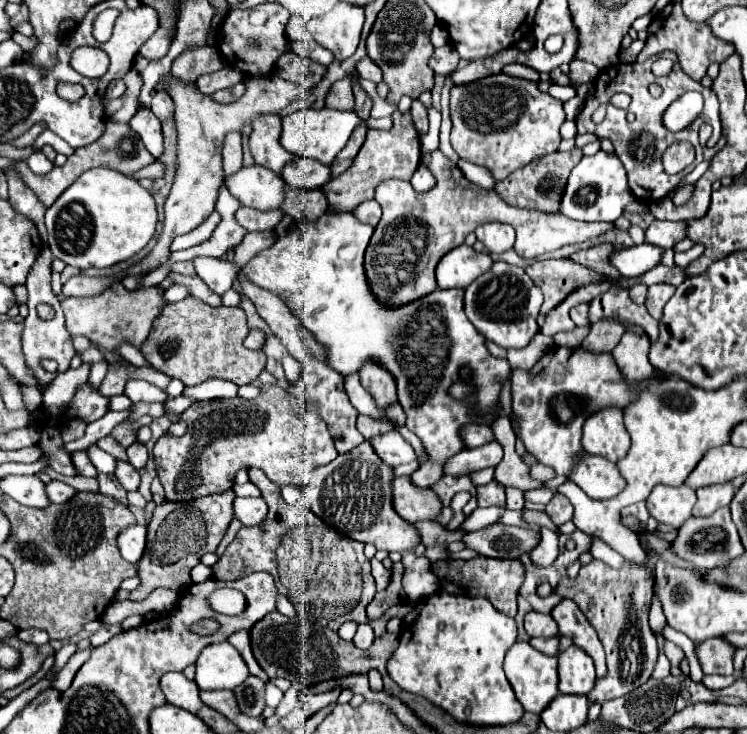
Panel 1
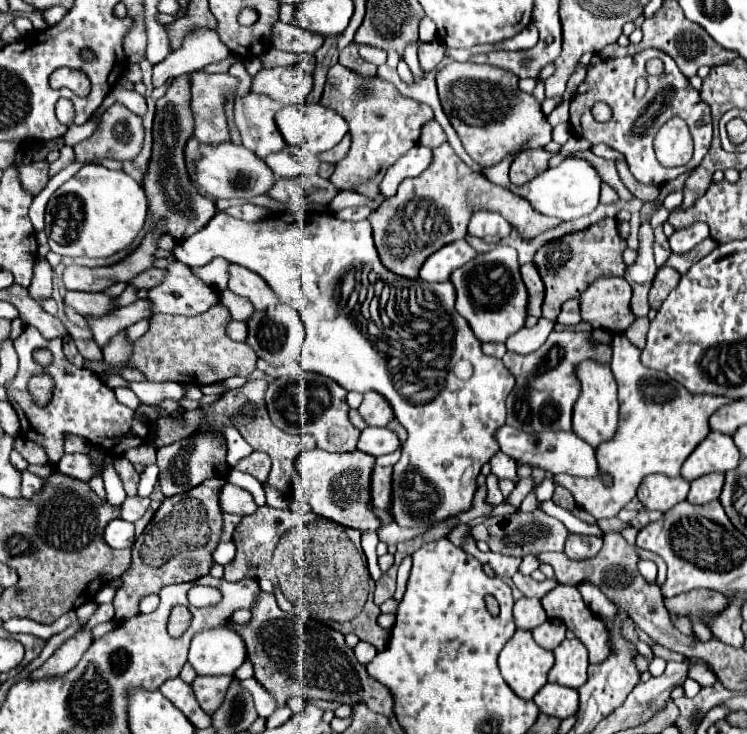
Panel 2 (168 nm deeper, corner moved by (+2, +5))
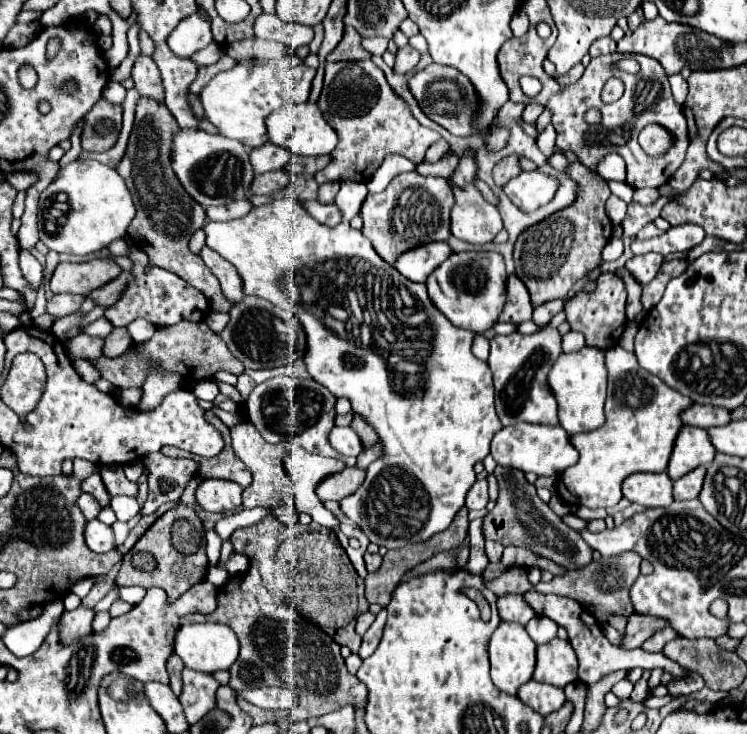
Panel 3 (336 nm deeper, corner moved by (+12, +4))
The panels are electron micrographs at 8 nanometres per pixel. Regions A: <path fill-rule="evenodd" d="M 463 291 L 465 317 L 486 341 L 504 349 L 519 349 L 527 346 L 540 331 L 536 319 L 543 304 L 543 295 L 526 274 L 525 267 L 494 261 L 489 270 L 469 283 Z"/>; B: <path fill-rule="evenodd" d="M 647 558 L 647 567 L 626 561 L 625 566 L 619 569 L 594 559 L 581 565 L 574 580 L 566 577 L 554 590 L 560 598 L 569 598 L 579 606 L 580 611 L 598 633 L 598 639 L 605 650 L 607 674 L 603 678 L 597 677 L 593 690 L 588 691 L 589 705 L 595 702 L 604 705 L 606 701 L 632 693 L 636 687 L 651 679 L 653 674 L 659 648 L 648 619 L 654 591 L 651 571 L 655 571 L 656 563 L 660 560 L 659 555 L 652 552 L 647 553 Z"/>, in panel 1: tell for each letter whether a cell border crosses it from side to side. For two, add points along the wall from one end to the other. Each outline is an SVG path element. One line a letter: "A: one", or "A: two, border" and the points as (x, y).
A: one
B: one

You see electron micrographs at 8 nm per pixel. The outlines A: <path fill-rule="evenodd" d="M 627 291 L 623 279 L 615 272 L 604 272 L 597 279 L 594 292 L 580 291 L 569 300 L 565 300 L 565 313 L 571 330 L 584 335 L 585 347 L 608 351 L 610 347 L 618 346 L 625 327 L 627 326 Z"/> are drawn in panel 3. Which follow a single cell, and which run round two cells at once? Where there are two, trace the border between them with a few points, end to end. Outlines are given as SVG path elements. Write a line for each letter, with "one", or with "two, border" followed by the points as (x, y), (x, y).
A: one

